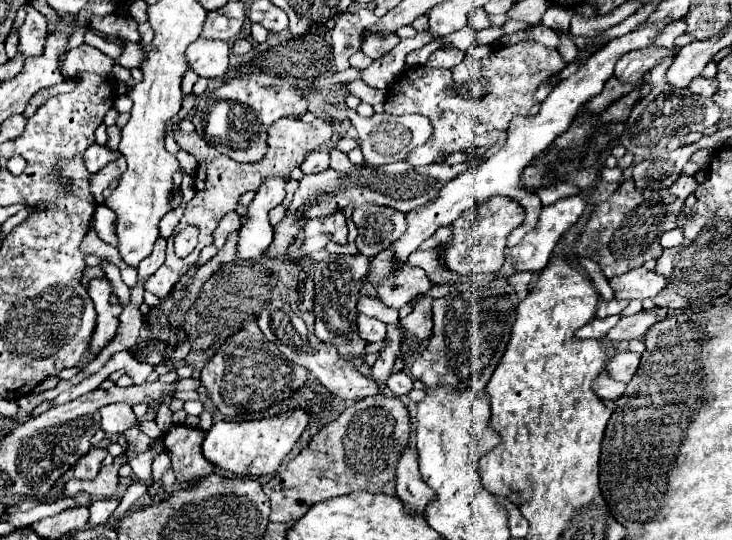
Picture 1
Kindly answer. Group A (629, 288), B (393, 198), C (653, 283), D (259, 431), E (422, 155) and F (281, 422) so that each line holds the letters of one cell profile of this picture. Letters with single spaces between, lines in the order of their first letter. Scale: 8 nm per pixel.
A C
B
D F
E

